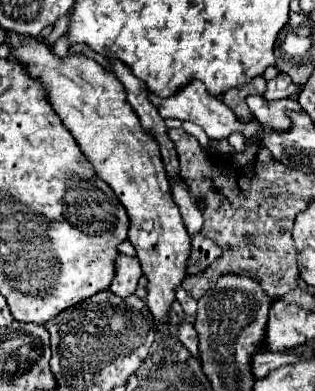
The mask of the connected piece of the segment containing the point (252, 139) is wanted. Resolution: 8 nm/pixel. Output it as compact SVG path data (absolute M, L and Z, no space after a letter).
M191 82L189 86L185 86L183 90L179 90L177 94L173 94L169 100L161 100L161 98L155 98L155 94L149 94L151 102L159 108L159 114L163 118L179 118L181 122L183 120L189 120L189 122L195 122L197 126L201 126L205 130L205 134L211 138L211 140L227 140L233 132L239 132L245 140L245 146L251 146L251 144L257 144L261 146L261 124L251 120L251 122L239 122L237 116L233 114L231 108L223 106L221 98L211 98L205 90L205 86L201 82Z

